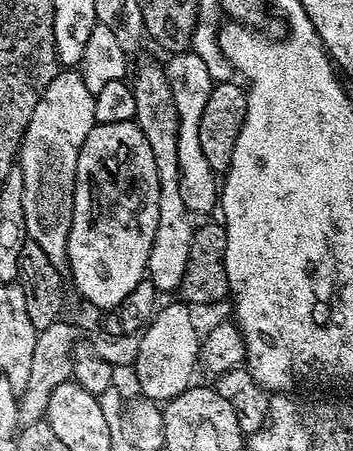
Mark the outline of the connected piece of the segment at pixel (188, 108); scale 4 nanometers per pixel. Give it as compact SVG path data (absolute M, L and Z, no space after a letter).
M190 48L182 50L180 52L173 52L168 55L169 63L164 63L163 69L167 76L167 84L171 84L171 96L175 100L175 108L177 109L177 115L179 116L179 193L183 196L183 204L187 204L190 215L198 216L197 214L205 214L201 216L209 216L209 214L218 209L219 206L219 178L215 171L211 168L211 164L207 164L207 159L203 157L203 147L199 145L199 116L203 116L203 108L207 105L207 96L211 96L215 83L213 82L211 75L207 72L207 67L203 64L202 57L198 56L196 52Z

